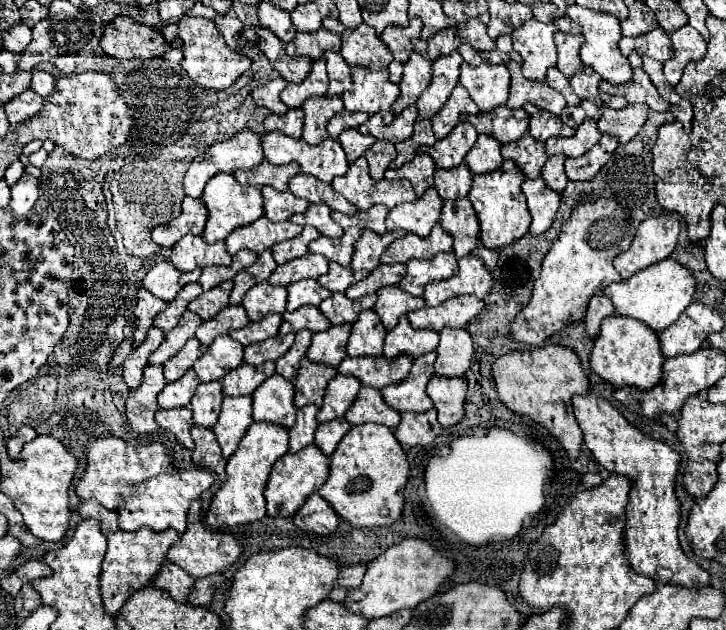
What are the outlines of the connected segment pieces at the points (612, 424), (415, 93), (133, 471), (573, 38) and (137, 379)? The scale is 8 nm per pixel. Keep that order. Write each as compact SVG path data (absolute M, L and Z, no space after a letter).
M574 395L572 407L576 421L584 433L584 443L592 451L594 459L610 473L626 475L634 481L630 501L626 507L626 555L632 569L646 577L656 577L658 567L672 571L670 583L702 589L710 585L710 575L700 569L680 547L678 523L680 523L680 499L676 497L676 477L680 469L680 453L662 441L644 435L630 425L626 417L606 399L598 395Z
M412 51L408 63L404 65L404 77L400 81L400 97L396 99L396 103L392 103L394 115L412 105L420 97L420 93L428 87L430 79L432 79L432 61Z
M104 435L104 439L94 439L88 443L86 459L86 471L76 487L76 495L80 499L96 499L108 509L120 509L120 503L124 503L124 495L120 495L122 487L132 487L136 483L142 483L154 475L164 475L166 467L172 465L172 457L168 455L168 449L164 443L140 443L136 435L128 437L114 437Z
M558 31L554 35L554 39L556 39L556 47L558 47L558 63L556 63L556 67L566 77L572 77L578 71L586 71L586 73L592 71L590 67L584 67L584 63L578 57L578 49L584 43L582 35L572 35L572 33Z
M152 327L146 335L146 341L142 345L138 345L124 361L124 381L130 389L138 389L142 383L142 373L144 367L148 363L148 357L158 349L158 345L164 341L164 331L160 331L158 327Z

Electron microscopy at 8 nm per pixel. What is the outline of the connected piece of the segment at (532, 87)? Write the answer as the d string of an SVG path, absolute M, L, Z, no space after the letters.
M510 61L506 67L510 69L510 75L512 75L510 97L506 103L510 109L518 109L524 103L534 103L536 107L546 109L554 115L562 113L566 99L564 99L564 95L560 95L560 91L548 87L548 83L544 83L544 81L536 83L536 81L524 79L524 75L520 71L520 63L516 63L516 61Z

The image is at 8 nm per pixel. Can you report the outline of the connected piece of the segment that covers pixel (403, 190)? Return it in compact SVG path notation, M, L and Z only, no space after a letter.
M364 157L356 159L356 163L350 165L346 175L336 177L332 181L332 187L350 203L354 203L360 211L366 211L368 207L378 203L392 209L400 203L412 203L418 199L408 179L374 181L368 173L368 163Z

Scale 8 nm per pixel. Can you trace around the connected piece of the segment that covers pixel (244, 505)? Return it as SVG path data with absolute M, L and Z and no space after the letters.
M264 421L252 423L246 435L242 437L236 453L228 459L226 465L228 479L212 497L212 505L206 513L206 523L212 529L222 529L222 527L236 527L236 525L254 523L262 519L266 515L264 489L266 489L270 469L284 453L288 453L288 429Z

